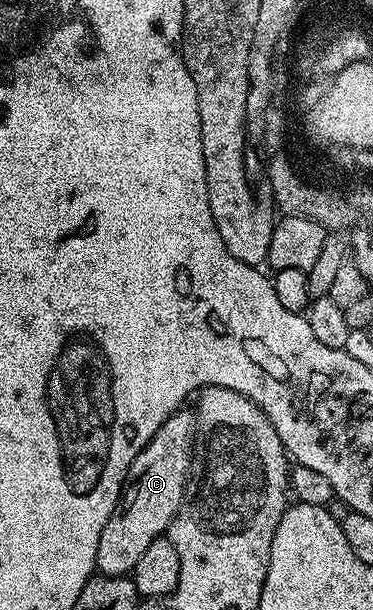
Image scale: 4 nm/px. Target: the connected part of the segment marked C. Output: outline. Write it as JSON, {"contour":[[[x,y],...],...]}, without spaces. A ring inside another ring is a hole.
{"contour":[[[192,409],[176,410],[151,436],[129,469],[129,477],[121,492],[117,507],[111,512],[111,520],[99,536],[97,570],[103,574],[128,575],[139,564],[139,556],[151,545],[151,540],[162,537],[173,522],[185,487],[191,477],[195,457],[195,414]]]}

